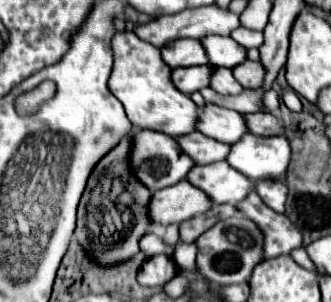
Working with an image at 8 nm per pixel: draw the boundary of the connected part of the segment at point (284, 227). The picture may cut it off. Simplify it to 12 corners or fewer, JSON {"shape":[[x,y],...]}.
{"shape":[[255,192],[237,204],[265,232],[265,258],[303,248],[301,230]]}

